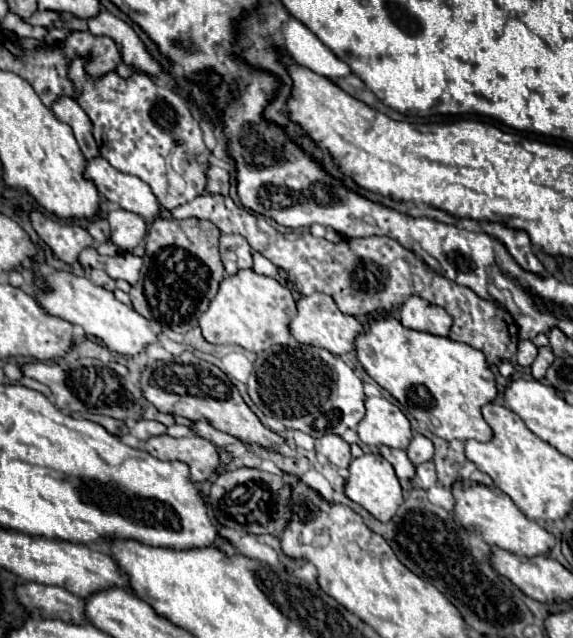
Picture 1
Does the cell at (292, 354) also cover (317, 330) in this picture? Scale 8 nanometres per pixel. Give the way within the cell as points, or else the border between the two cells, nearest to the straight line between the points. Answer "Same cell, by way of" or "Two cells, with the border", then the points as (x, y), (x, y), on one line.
Two cells, with the border (293, 341), (322, 347), (345, 359)

